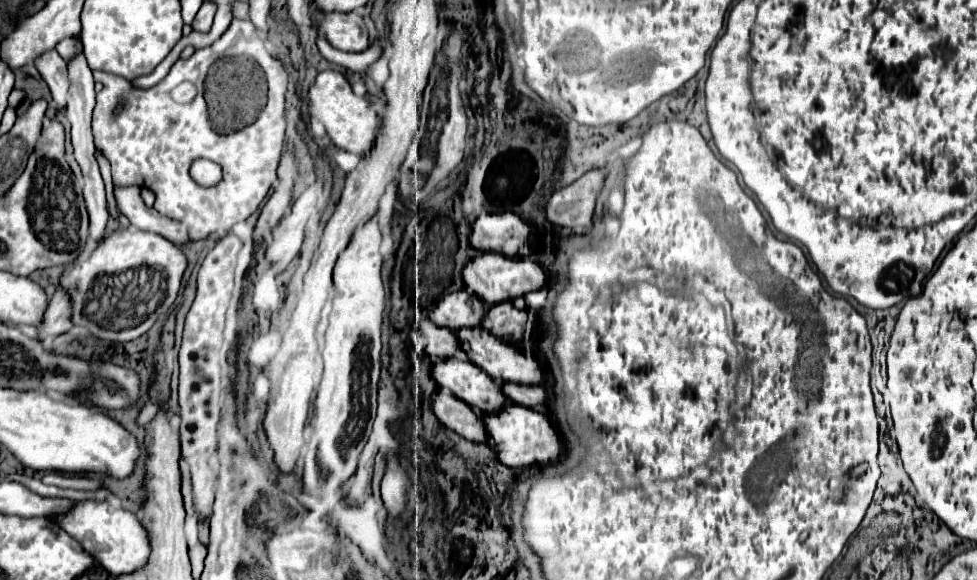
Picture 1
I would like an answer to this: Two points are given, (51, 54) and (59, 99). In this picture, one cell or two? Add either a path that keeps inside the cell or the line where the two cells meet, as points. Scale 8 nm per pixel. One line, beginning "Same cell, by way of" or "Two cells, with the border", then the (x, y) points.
Same cell, by way of (52, 83)

